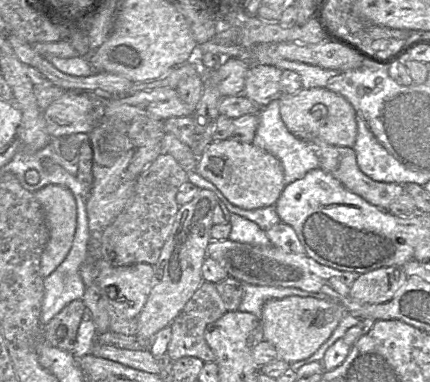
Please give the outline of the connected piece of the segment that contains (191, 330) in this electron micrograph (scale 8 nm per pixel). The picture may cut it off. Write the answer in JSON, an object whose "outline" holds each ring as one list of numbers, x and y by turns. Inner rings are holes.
{"outline":[[203,281,198,290,185,304,180,313,170,323,171,340,167,347,166,358,176,361,185,356,192,356,205,362,215,362,215,355,204,338,206,326,221,318,227,312,215,284]]}

